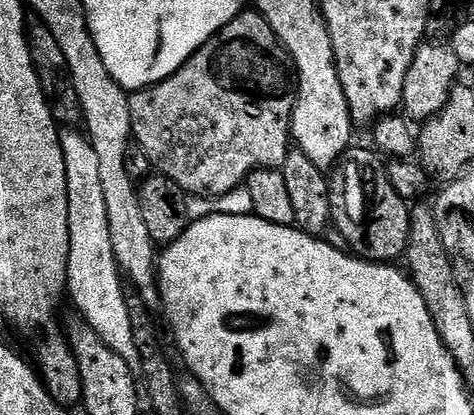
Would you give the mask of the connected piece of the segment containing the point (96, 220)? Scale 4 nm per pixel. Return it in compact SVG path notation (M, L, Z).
M65 128L60 131L60 135L63 164L67 164L67 298L73 301L74 308L81 313L78 314L80 321L87 323L95 336L99 336L99 340L103 340L103 344L111 348L111 352L123 356L123 360L127 360L127 368L137 372L141 368L141 357L135 344L135 332L131 328L123 275L117 269L117 261L111 248L111 236L107 228L107 204L103 201L103 180L99 180L99 158L95 156L95 148L91 148L88 137L80 129Z

